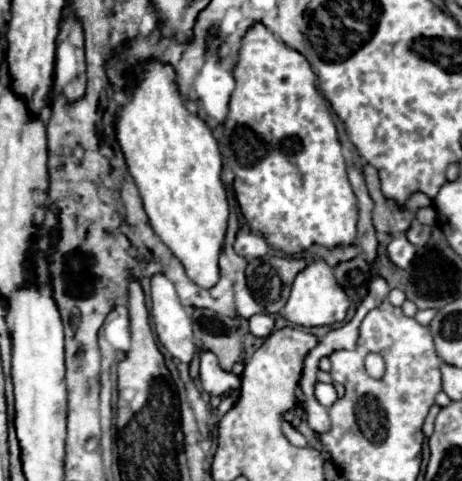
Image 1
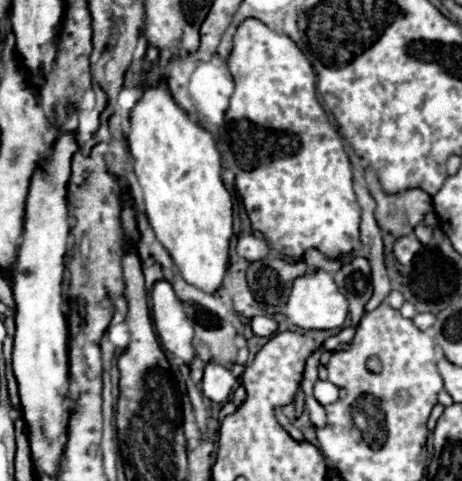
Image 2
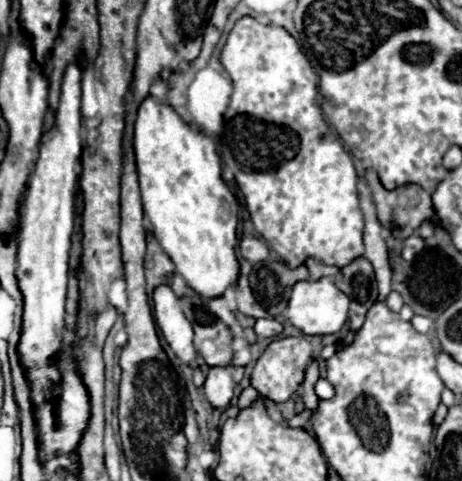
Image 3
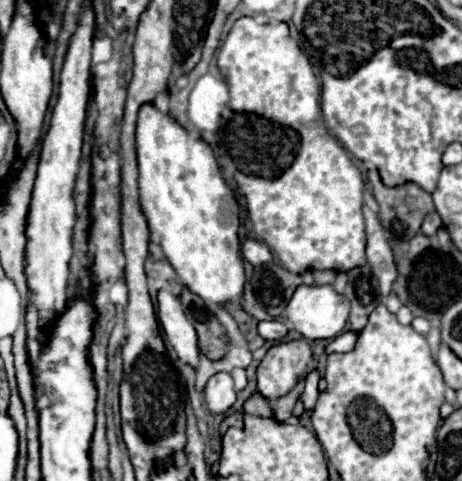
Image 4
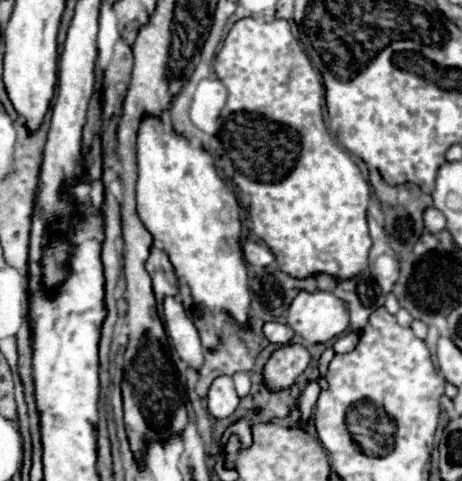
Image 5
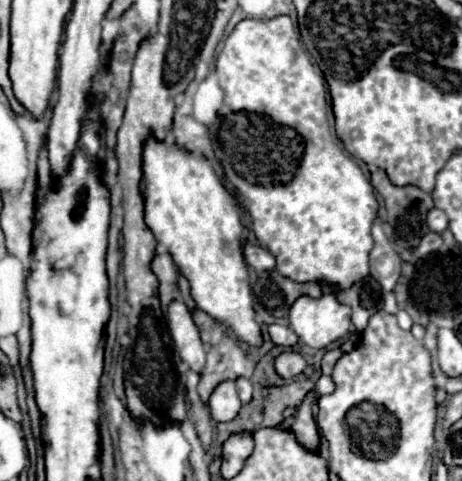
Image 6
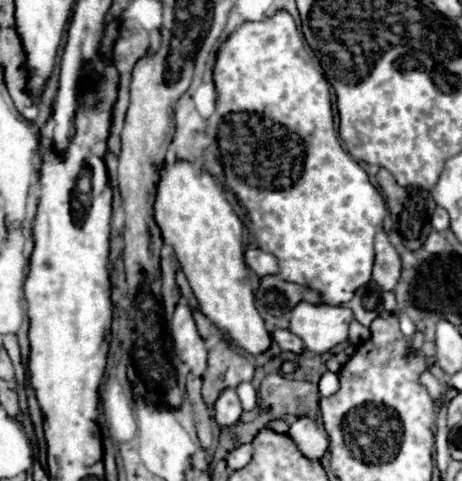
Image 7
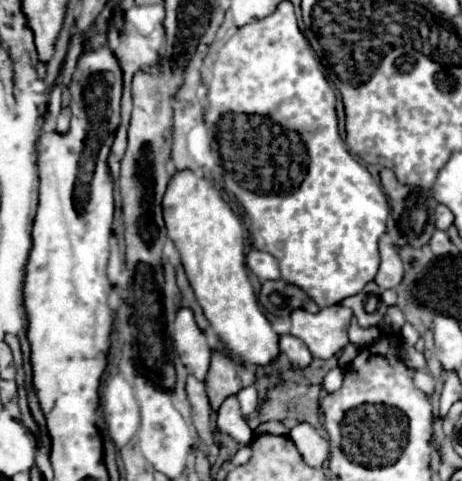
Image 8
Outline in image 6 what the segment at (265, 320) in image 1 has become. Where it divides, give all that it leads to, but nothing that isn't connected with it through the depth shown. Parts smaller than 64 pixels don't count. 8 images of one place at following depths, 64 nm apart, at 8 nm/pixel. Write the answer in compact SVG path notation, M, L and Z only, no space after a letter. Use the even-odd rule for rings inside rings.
M270 324L268 326L268 334L270 334L270 338L272 338L274 344L292 346L292 344L298 342L298 336L288 326L282 326L282 324Z

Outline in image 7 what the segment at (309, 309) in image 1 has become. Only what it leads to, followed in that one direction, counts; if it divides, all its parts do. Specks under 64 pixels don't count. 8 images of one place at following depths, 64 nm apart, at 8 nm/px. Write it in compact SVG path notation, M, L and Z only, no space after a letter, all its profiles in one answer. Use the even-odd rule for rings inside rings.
M302 300L292 310L290 332L300 336L308 350L322 354L348 340L350 322L352 310L346 306L308 304Z

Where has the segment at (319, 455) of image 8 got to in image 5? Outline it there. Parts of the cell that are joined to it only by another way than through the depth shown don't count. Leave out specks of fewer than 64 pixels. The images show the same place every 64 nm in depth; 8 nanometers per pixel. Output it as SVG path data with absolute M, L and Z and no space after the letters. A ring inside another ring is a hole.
M310 380L308 386L304 388L300 400L298 400L298 406L302 410L302 420L308 420L310 414L312 414L312 408L318 400L318 394L320 394L320 386L318 386L318 380Z

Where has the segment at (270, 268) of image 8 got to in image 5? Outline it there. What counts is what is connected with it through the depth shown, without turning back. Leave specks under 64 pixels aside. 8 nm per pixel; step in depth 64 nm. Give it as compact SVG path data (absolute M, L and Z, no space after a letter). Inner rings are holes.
M246 242L246 244L242 246L242 250L244 250L246 262L252 264L252 266L268 266L270 262L274 262L274 256L272 256L270 248L264 246L264 244Z

